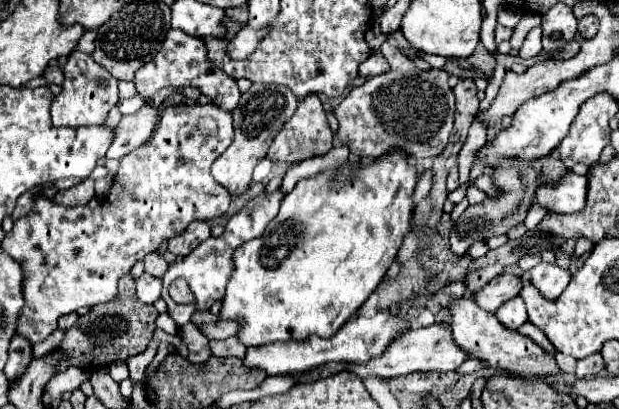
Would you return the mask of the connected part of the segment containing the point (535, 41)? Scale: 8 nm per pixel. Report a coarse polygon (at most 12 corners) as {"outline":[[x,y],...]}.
{"outline":[[534,27],[520,47],[522,59],[542,53],[542,29]]}

